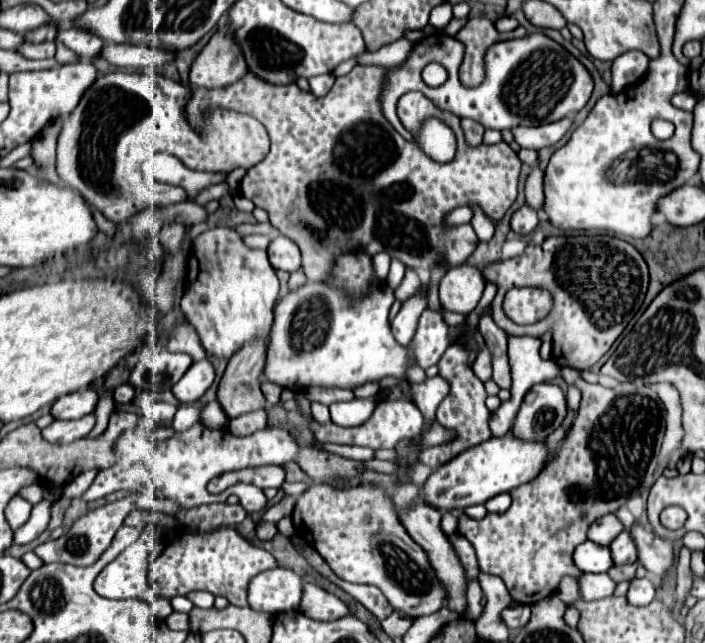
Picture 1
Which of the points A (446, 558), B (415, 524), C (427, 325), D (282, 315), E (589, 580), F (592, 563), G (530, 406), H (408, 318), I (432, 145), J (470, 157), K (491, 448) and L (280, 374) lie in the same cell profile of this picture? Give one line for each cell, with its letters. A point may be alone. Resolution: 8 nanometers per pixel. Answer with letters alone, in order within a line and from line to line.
A B
C
D L
E
F
G
H
I
J
K

